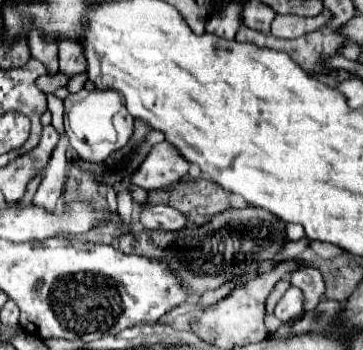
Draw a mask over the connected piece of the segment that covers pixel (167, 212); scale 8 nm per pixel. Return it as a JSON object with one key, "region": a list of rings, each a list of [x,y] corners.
{"region":[[[141,205],[141,225],[145,229],[159,229],[159,231],[179,231],[189,225],[189,219],[167,205]]]}

